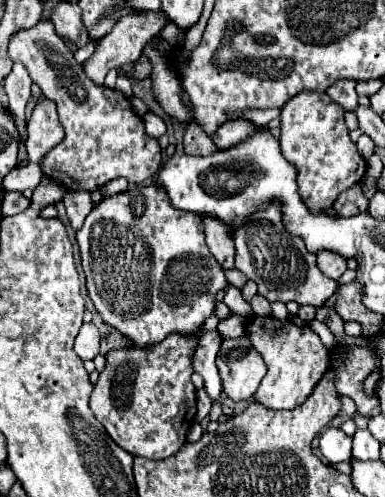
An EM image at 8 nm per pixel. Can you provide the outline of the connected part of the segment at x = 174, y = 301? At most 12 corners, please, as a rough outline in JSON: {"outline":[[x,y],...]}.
{"outline":[[154,183],[94,205],[76,241],[102,321],[196,337],[210,401],[228,281],[202,219]]}

